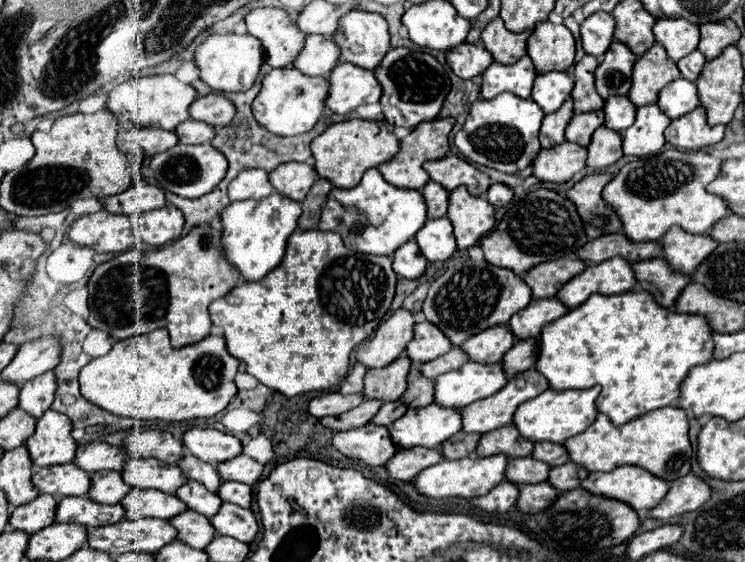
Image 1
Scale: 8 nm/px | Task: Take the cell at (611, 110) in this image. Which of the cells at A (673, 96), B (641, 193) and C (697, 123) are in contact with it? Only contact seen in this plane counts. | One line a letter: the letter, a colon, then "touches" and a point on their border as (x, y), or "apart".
A: apart
B: apart
C: apart

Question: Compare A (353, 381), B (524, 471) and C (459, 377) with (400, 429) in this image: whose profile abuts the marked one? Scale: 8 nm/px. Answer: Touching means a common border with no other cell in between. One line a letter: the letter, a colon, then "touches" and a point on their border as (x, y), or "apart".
A: apart
B: apart
C: touches (446, 407)

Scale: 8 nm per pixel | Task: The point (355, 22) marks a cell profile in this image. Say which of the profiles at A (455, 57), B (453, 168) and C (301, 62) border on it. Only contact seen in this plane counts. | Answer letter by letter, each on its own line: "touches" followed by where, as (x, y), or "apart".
A: apart
B: apart
C: touches (337, 46)

